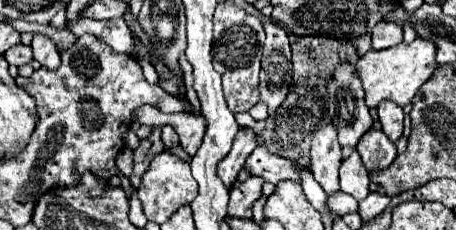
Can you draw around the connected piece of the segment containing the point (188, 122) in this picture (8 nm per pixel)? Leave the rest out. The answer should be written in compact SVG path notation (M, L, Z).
M176 113L176 115L160 115L162 123L174 127L180 135L180 147L188 153L194 155L202 143L202 137L206 133L206 119L202 115L194 113Z

